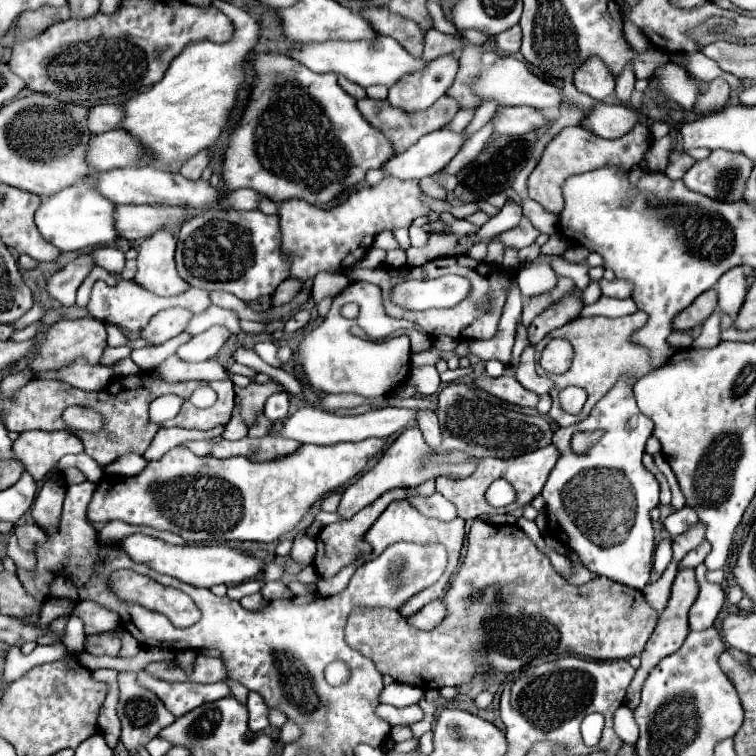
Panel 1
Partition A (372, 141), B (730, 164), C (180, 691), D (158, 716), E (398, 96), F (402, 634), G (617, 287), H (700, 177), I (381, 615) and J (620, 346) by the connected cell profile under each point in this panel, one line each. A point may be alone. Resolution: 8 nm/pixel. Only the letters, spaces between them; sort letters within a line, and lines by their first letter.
A
B H
C
D
E
F I
G
J

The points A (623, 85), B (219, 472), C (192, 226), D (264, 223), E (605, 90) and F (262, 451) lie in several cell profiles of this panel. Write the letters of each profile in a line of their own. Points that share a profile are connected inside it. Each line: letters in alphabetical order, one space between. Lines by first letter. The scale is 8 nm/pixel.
A
B
C D
E
F

